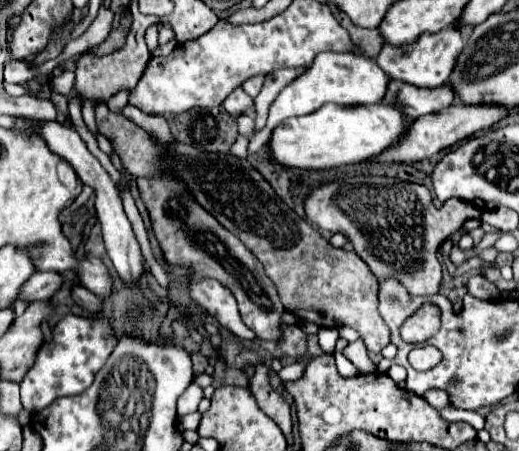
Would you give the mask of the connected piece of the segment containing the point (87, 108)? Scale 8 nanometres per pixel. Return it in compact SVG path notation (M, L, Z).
M86 100L82 103L82 117L91 132L96 135L101 134L97 128L96 122L93 122L93 106L95 106L97 102L93 102L93 100Z

